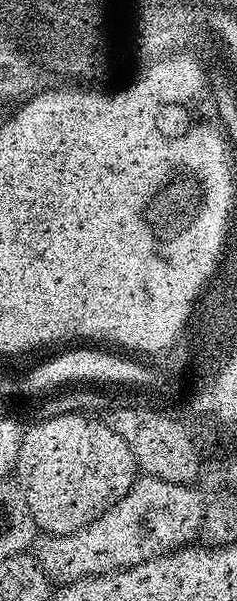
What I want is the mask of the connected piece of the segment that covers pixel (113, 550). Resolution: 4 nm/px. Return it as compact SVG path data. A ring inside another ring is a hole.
M141 474L126 497L122 497L118 505L106 509L102 517L90 521L90 525L65 535L37 534L31 554L56 585L142 565L142 561L176 551L199 536L206 499L196 489L186 483L162 481L153 475Z

